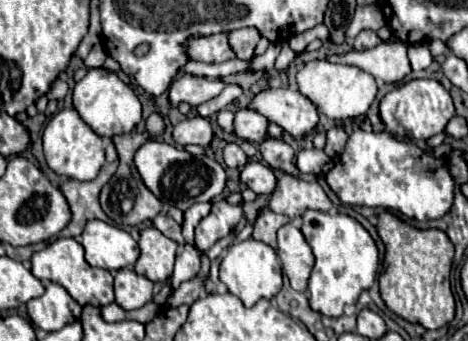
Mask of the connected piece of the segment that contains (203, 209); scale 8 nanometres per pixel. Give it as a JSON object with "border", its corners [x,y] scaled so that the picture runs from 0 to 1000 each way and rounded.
{"border":[[[417,595],[408,613],[400,613],[400,619],[393,622],[389,686],[400,713],[417,718],[417,660],[421,660],[438,630],[447,630],[447,619],[451,619],[451,595]]]}

